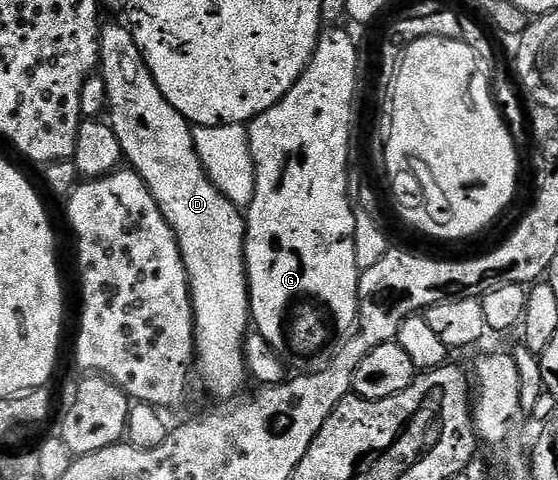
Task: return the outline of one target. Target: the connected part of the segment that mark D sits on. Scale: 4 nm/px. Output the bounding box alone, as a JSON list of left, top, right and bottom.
[99,21,251,400]

